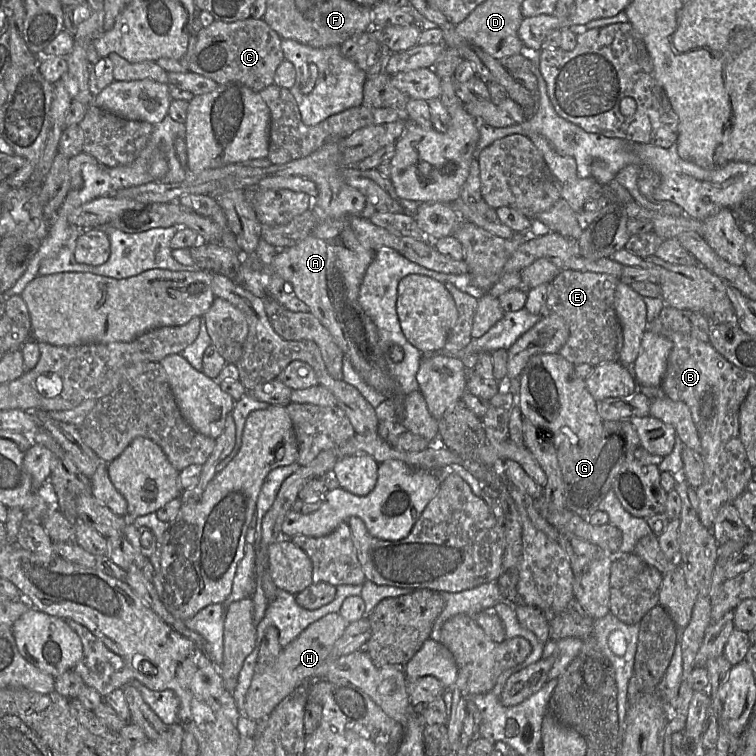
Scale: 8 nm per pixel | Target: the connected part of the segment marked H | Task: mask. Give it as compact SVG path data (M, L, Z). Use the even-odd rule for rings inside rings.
M329 613L310 624L296 639L283 647L274 662L269 665L256 664L243 715L255 721L265 719L286 696L305 682L348 681L365 692L390 718L404 725L412 706L401 666L376 666L364 649L330 658L334 644L341 638L347 625L340 613Z

